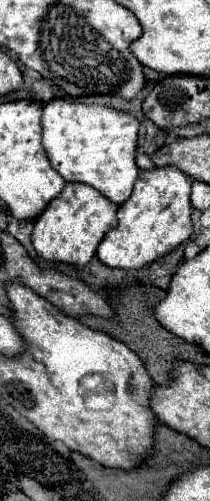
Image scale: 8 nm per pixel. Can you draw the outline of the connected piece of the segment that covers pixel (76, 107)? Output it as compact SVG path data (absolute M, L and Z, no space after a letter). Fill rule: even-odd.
M61 97L43 103L41 127L47 157L65 181L87 183L115 205L121 205L131 195L139 173L135 165L139 121L131 113L107 105L85 105L71 97Z

